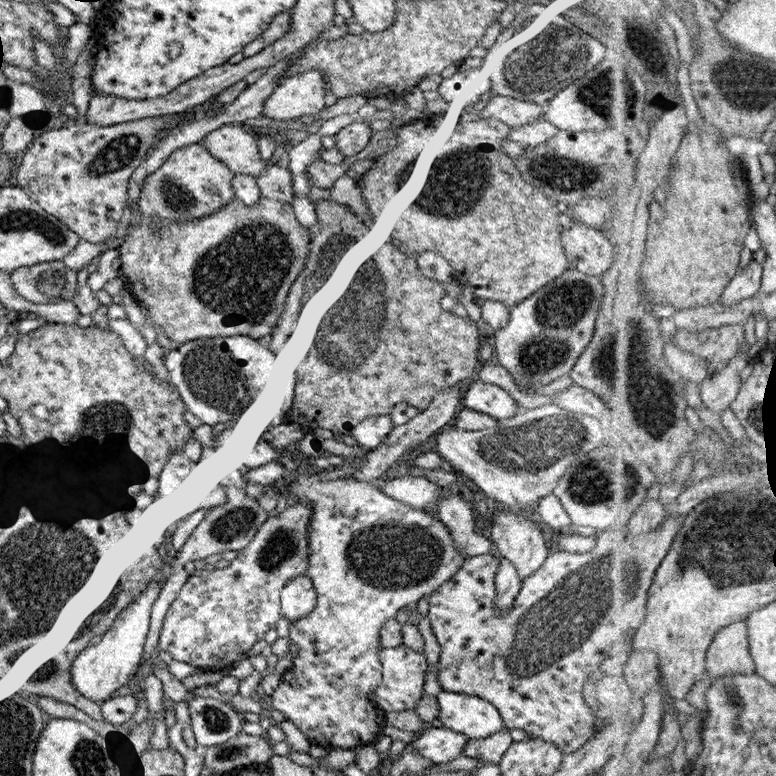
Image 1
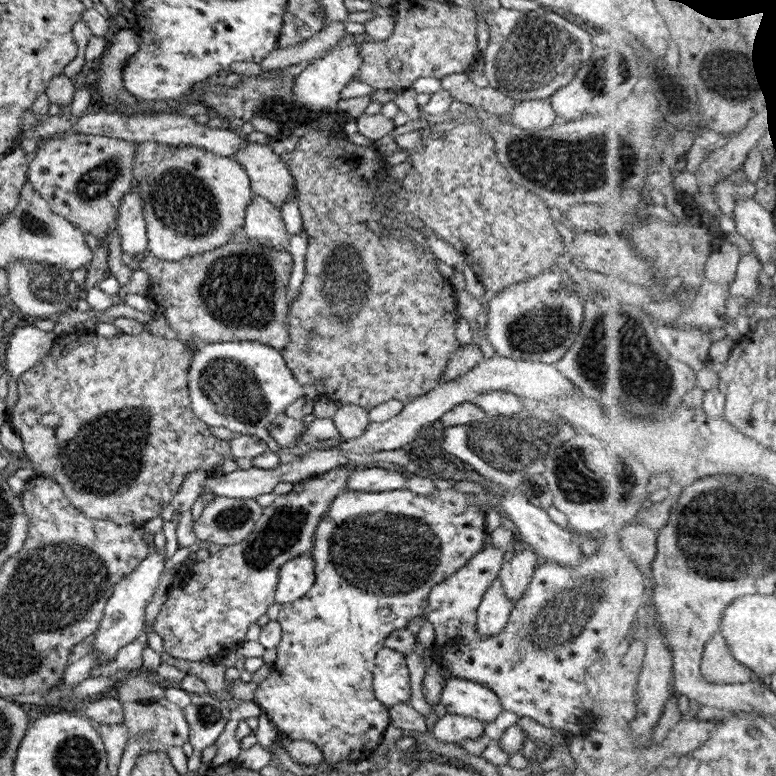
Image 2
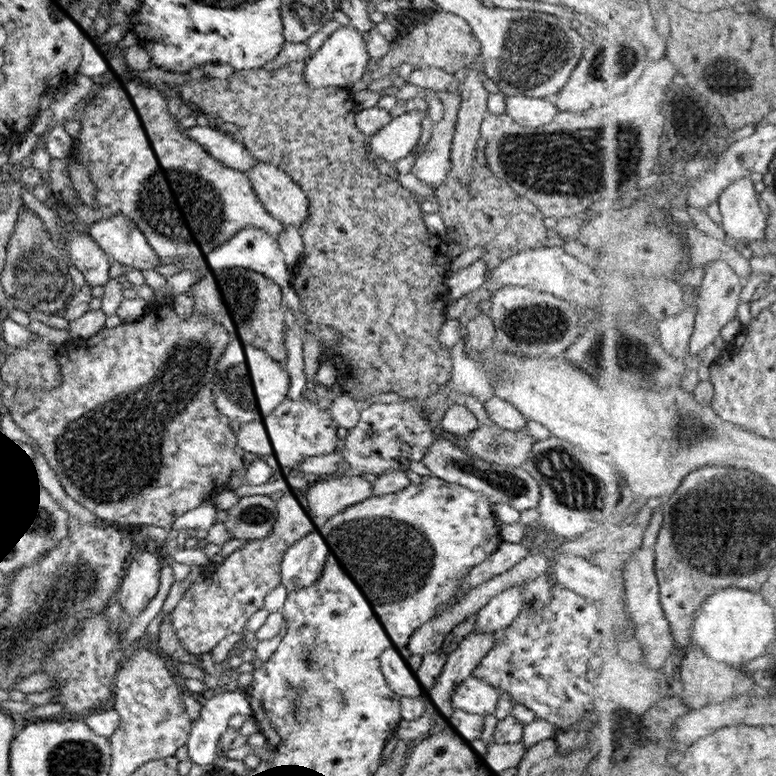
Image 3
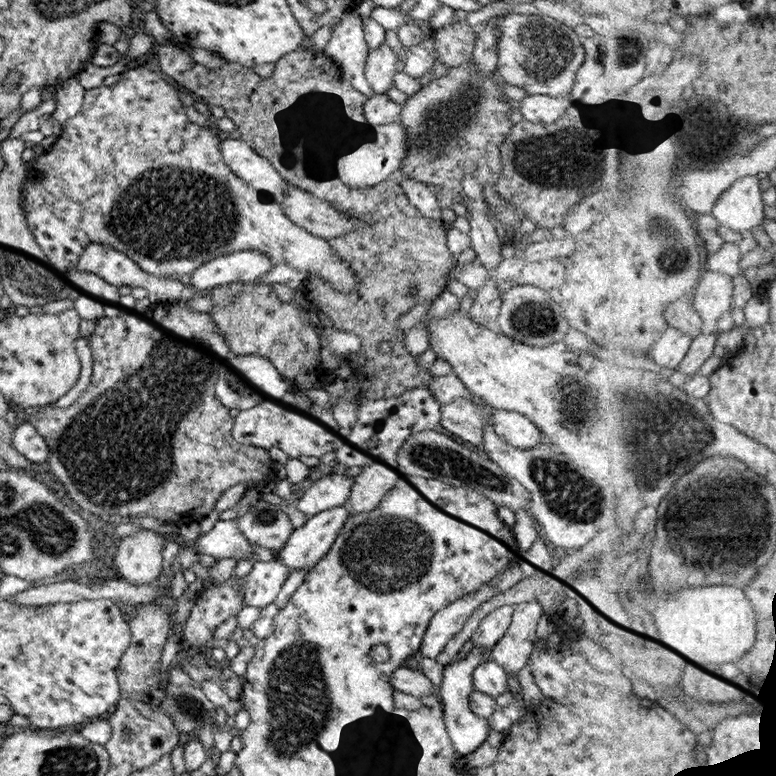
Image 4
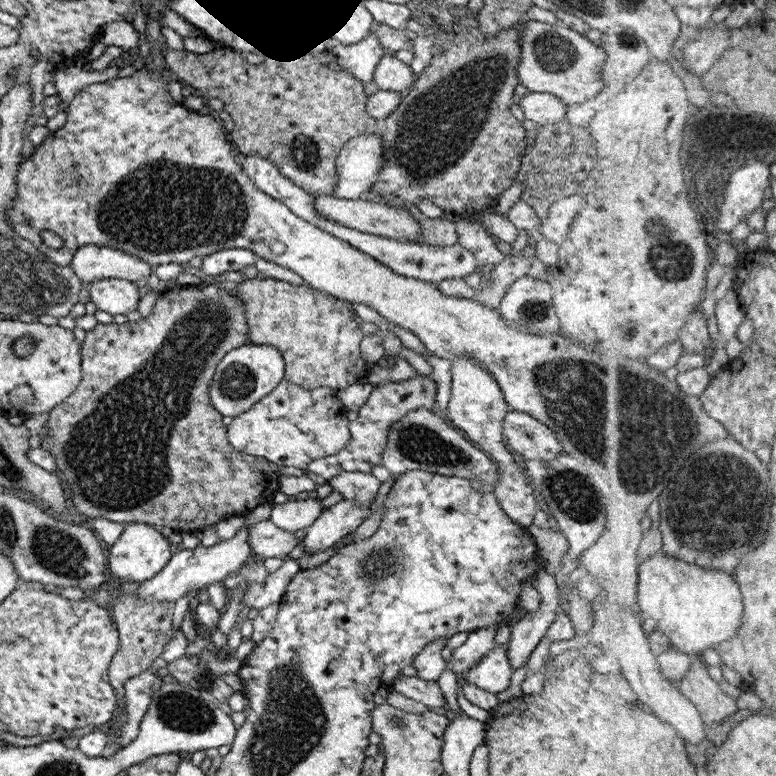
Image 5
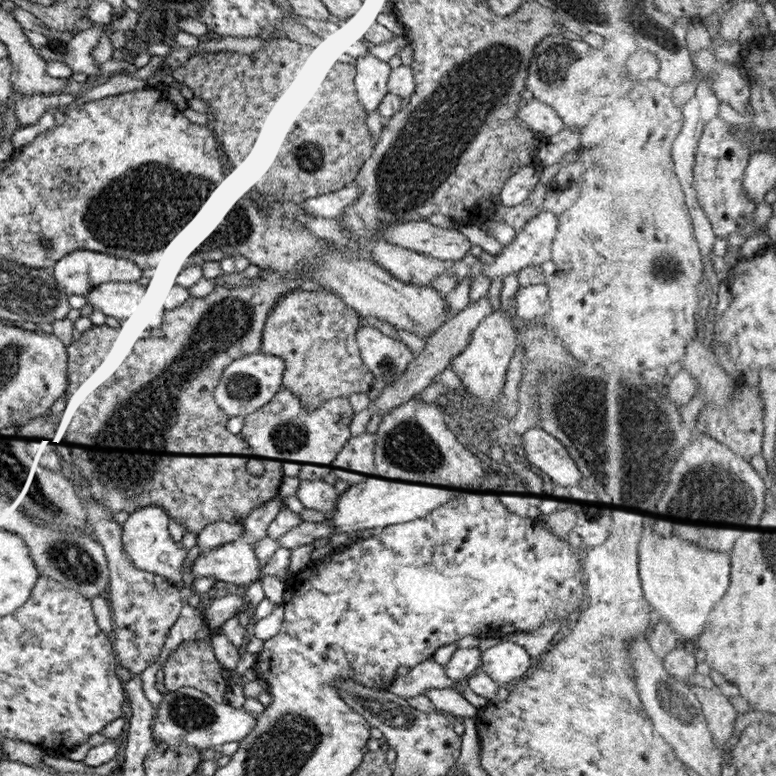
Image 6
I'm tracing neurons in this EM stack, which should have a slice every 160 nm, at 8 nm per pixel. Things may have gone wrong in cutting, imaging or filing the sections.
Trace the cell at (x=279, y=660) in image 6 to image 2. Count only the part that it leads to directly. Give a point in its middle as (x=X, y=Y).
(x=376, y=555)

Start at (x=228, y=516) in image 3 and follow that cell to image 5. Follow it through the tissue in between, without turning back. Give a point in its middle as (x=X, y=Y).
(x=265, y=540)

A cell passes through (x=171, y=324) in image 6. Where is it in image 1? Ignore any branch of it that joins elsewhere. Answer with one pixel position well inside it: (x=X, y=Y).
(x=109, y=424)

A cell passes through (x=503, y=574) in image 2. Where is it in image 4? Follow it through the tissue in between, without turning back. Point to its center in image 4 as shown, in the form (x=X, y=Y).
(x=493, y=627)

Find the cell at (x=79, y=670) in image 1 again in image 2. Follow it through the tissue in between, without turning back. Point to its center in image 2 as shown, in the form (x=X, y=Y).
(x=122, y=621)

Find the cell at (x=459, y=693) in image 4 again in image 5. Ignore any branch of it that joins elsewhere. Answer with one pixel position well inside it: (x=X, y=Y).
(x=463, y=735)

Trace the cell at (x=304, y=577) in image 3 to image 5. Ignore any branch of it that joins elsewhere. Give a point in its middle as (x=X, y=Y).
(x=335, y=522)

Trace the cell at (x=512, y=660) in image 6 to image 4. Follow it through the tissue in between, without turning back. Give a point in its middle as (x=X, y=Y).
(x=489, y=677)

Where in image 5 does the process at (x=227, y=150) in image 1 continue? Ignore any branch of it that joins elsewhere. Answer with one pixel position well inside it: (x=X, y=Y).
(x=376, y=219)

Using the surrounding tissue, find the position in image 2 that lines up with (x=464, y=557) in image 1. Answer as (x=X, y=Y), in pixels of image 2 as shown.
(x=455, y=550)

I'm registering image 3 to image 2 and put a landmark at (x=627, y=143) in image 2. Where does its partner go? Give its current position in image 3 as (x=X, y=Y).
(x=625, y=144)

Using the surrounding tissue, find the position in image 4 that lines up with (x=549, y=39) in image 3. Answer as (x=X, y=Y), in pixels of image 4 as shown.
(x=551, y=38)

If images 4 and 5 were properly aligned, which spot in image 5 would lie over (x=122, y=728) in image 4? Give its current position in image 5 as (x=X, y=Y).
(x=121, y=731)

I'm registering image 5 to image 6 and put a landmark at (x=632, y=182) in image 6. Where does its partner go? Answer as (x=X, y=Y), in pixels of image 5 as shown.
(x=631, y=176)

